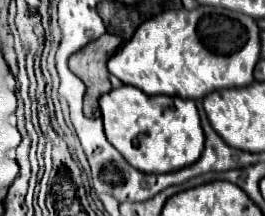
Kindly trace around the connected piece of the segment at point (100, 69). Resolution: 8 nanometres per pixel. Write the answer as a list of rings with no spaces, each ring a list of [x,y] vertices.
[[[103,34],[95,42],[83,46],[83,50],[75,52],[69,58],[69,70],[83,80],[85,84],[85,114],[89,118],[99,118],[99,98],[111,90],[109,72],[107,72],[107,58],[119,50],[123,38],[117,34]]]

